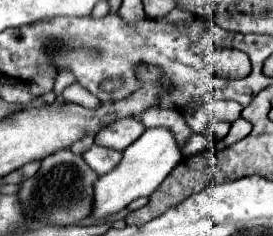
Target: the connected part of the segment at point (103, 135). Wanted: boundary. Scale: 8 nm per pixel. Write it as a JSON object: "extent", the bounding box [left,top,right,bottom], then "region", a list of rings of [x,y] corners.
{"extent":[96,118,144,150],"region":[[[120,118],[110,122],[108,126],[104,126],[98,134],[96,134],[96,142],[100,146],[106,148],[114,148],[114,150],[124,150],[128,148],[136,138],[140,138],[144,134],[144,124],[136,118]]]}

